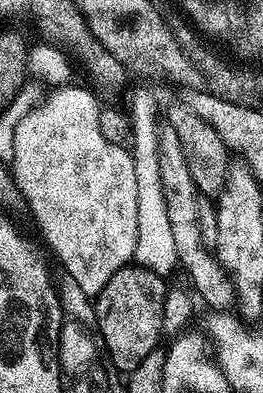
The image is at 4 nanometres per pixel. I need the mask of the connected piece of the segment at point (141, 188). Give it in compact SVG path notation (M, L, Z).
M139 96L139 108L129 108L129 120L133 125L133 155L135 157L135 173L137 174L137 246L135 247L134 263L145 270L153 270L153 274L167 278L171 271L179 268L177 246L173 246L173 226L169 226L169 212L165 210L165 198L161 190L161 174L159 158L157 158L157 144L159 136L151 135L151 104Z

